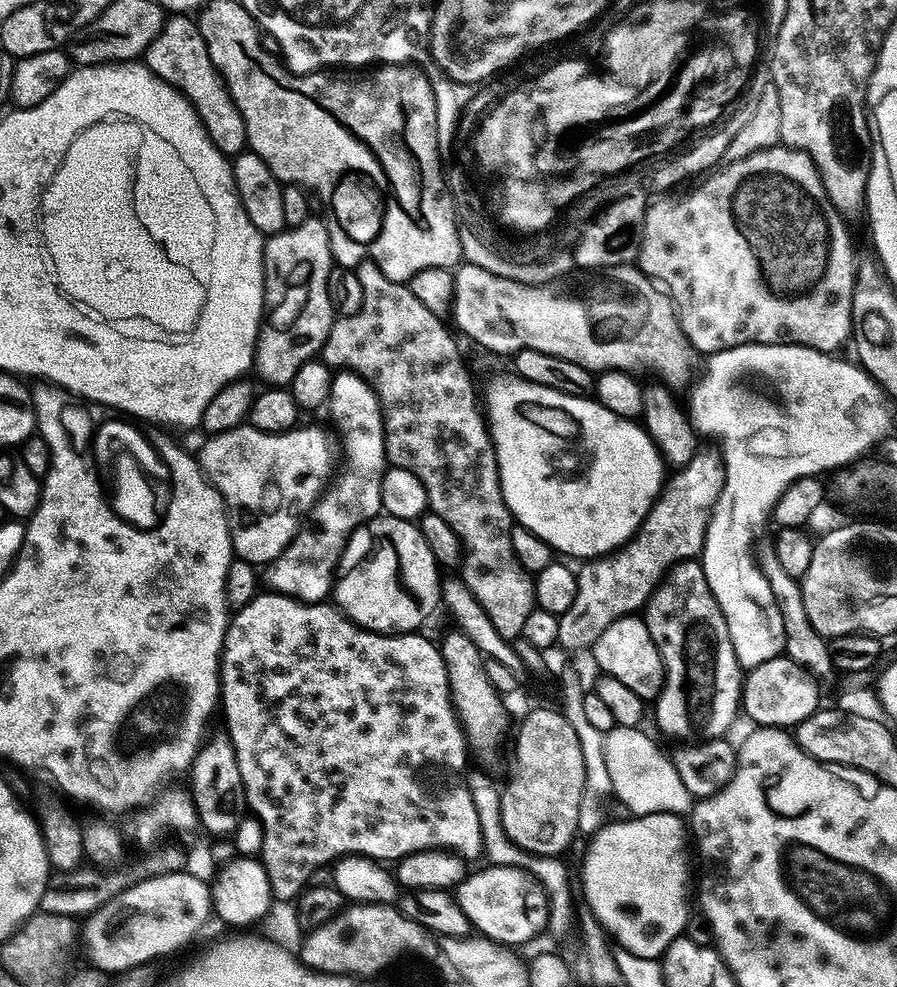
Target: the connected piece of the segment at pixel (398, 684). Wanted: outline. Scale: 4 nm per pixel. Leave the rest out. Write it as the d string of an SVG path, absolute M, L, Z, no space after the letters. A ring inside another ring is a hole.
M272 592L258 594L254 599L245 606L245 608L235 609L234 615L229 619L228 628L224 632L224 651L220 658L220 700L222 701L222 710L224 706L224 720L226 731L232 745L236 751L238 758L238 774L242 774L242 782L244 783L244 798L249 809L254 813L254 816L260 820L261 826L264 828L264 841L259 850L258 856L262 861L268 881L272 887L272 895L277 901L292 902L299 897L304 891L310 874L319 867L331 865L333 862L340 859L341 856L369 856L372 860L381 862L399 862L406 856L411 856L413 852L426 852L429 850L453 850L461 857L469 858L468 856L481 855L483 849L483 836L480 833L479 826L479 811L476 808L477 801L470 793L464 789L464 780L460 775L464 772L464 756L466 760L466 741L464 731L460 727L460 721L456 719L456 710L452 707L452 695L448 689L448 671L444 665L444 659L440 653L439 647L435 643L431 644L426 637L421 634L385 634L382 632L370 632L367 628L359 628L358 625L352 623L343 612L335 607L323 608L325 605L320 602L301 602L290 596L282 596Z

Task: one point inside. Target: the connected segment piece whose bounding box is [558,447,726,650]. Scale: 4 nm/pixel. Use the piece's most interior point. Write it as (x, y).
(617, 584)

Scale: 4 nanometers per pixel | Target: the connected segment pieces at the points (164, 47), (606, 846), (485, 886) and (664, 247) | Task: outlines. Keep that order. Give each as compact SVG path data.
M169 15L165 19L158 38L154 38L154 42L150 42L150 46L144 51L142 60L154 75L161 76L168 84L173 84L192 103L194 110L199 114L200 120L204 124L210 142L214 142L214 146L218 146L218 150L223 156L235 158L248 148L246 122L242 122L242 114L238 110L227 84L221 78L220 71L214 66L214 62L210 58L210 50L206 50L206 42L200 33L200 25L191 15Z
M658 813L648 814L646 816L634 816L628 818L624 822L616 822L614 824L607 824L601 827L587 842L588 853L584 856L584 894L582 900L590 906L594 914L597 916L597 922L601 925L607 935L612 935L620 942L618 943L623 949L634 953L638 957L646 957L657 959L662 956L665 949L668 948L670 942L679 937L687 927L687 920L689 918L689 909L685 908L686 896L686 856L684 854L684 832L686 836L686 828L682 826L679 815L675 813Z
M506 865L485 866L481 872L465 875L455 889L454 895L460 903L462 914L466 914L469 925L481 937L487 937L493 942L499 942L504 946L516 946L512 944L527 945L548 926L548 909L550 907L548 892L539 880L524 867L508 867Z
M777 146L724 167L715 171L712 174L714 176L709 175L707 177L709 180L701 186L700 190L690 195L681 204L654 204L652 202L647 205L647 212L642 223L644 241L640 244L640 261L638 261L640 271L659 281L668 295L672 297L672 303L676 305L676 315L680 317L682 330L697 353L711 354L720 352L724 348L734 348L743 344L783 344L785 342L804 344L808 348L816 348L820 352L829 354L835 353L837 351L835 348L847 336L849 339L854 332L852 294L858 284L856 262L852 258L852 244L843 226L831 224L828 221L837 219L838 213L826 194L824 183L820 181L820 175L812 159L806 153L796 151L795 148Z

